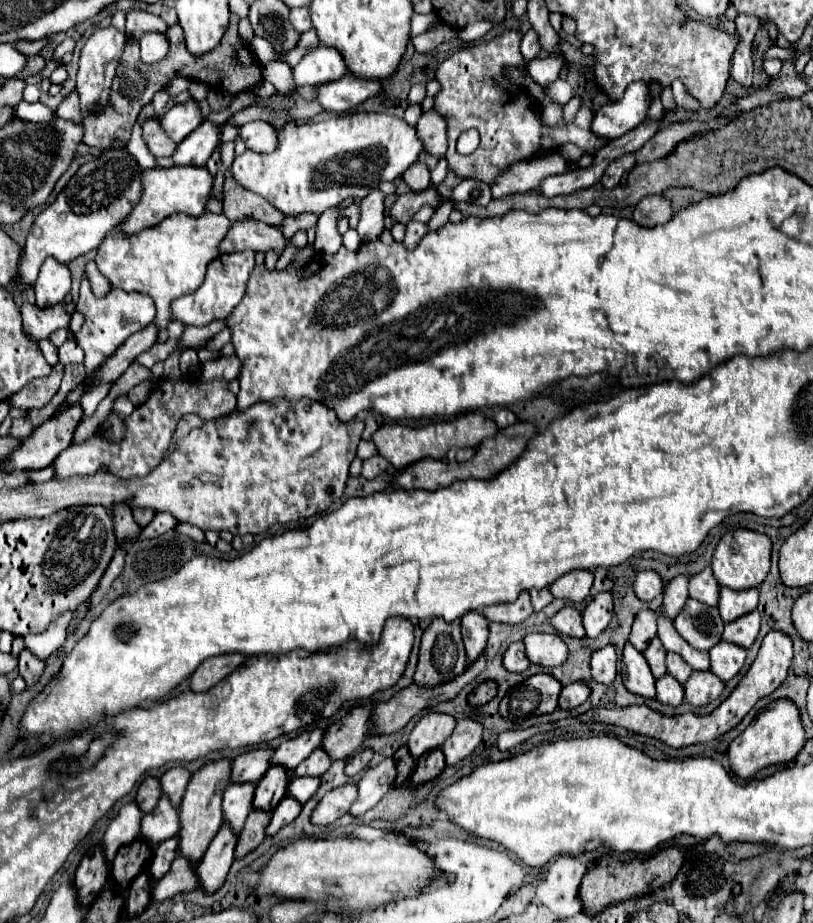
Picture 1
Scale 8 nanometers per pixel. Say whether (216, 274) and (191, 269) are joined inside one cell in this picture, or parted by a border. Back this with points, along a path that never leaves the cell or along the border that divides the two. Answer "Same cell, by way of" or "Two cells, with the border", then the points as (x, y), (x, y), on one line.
Two cells, with the border (172, 319), (171, 304), (176, 299), (189, 295), (191, 292), (195, 292), (197, 288), (200, 288), (200, 285), (204, 282), (208, 265), (220, 253)

